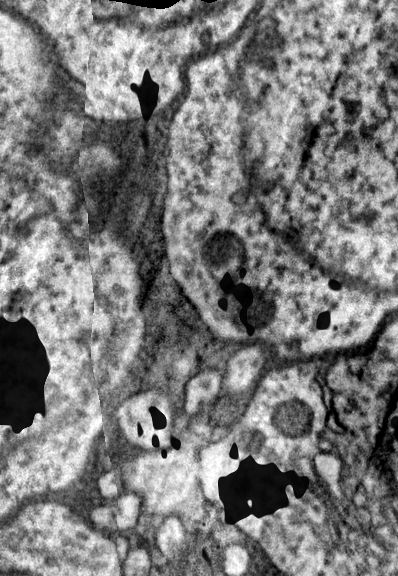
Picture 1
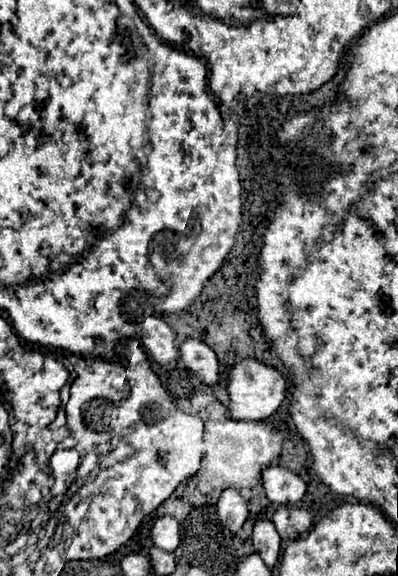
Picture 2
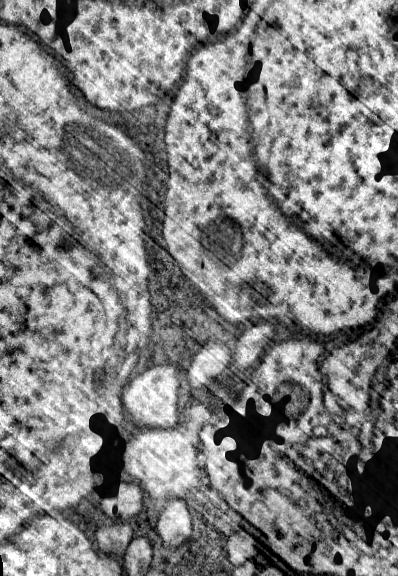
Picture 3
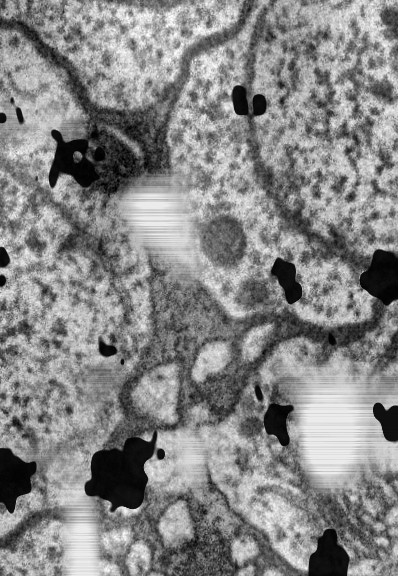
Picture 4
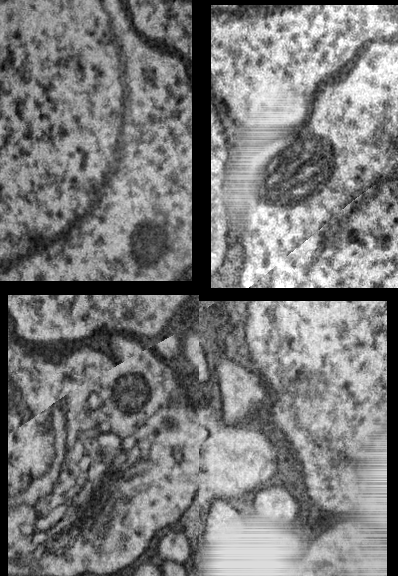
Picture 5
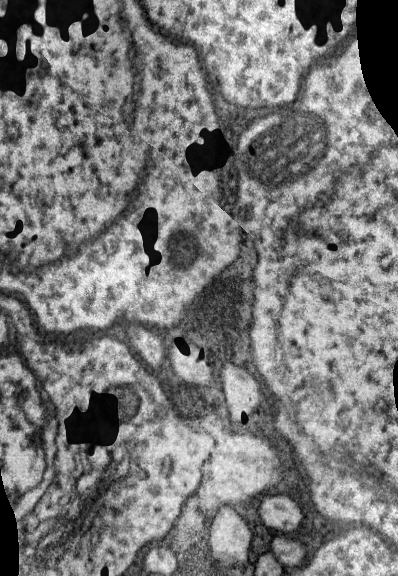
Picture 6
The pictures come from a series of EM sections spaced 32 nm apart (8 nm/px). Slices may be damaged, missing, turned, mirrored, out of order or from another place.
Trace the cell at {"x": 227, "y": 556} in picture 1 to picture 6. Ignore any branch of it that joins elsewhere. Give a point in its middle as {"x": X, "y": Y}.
{"x": 162, "y": 560}

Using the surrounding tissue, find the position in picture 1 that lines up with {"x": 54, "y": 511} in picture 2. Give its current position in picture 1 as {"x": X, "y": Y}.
{"x": 337, "y": 514}

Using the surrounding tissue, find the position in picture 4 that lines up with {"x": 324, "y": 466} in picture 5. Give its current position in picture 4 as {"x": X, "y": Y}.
{"x": 77, "y": 464}

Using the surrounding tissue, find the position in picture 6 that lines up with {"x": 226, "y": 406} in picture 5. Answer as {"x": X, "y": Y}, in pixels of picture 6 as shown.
{"x": 233, "y": 413}

